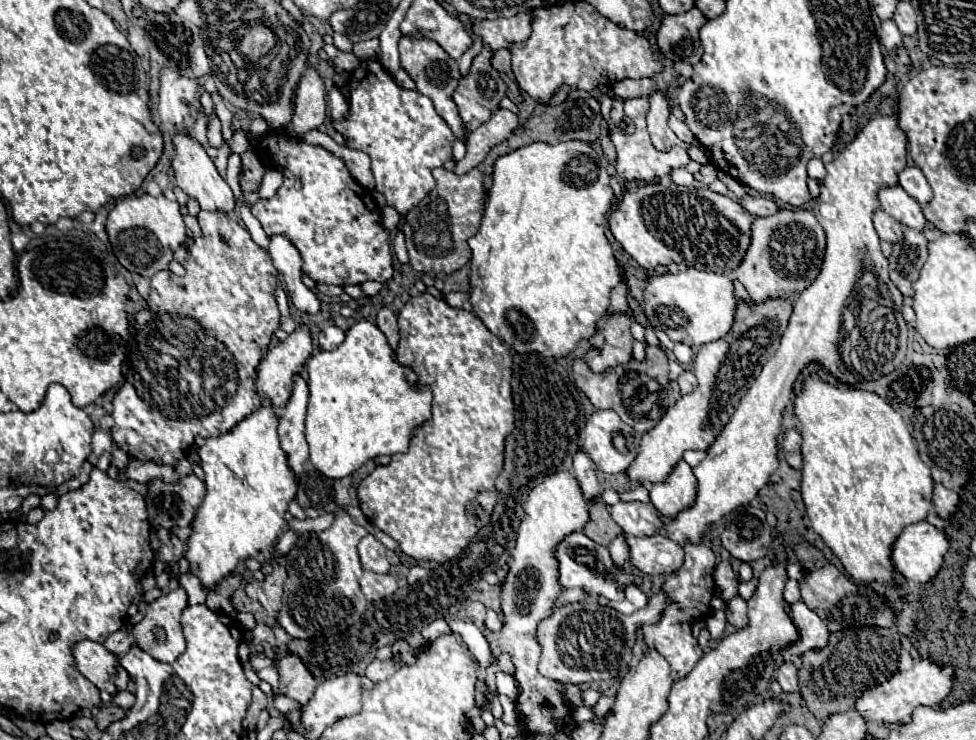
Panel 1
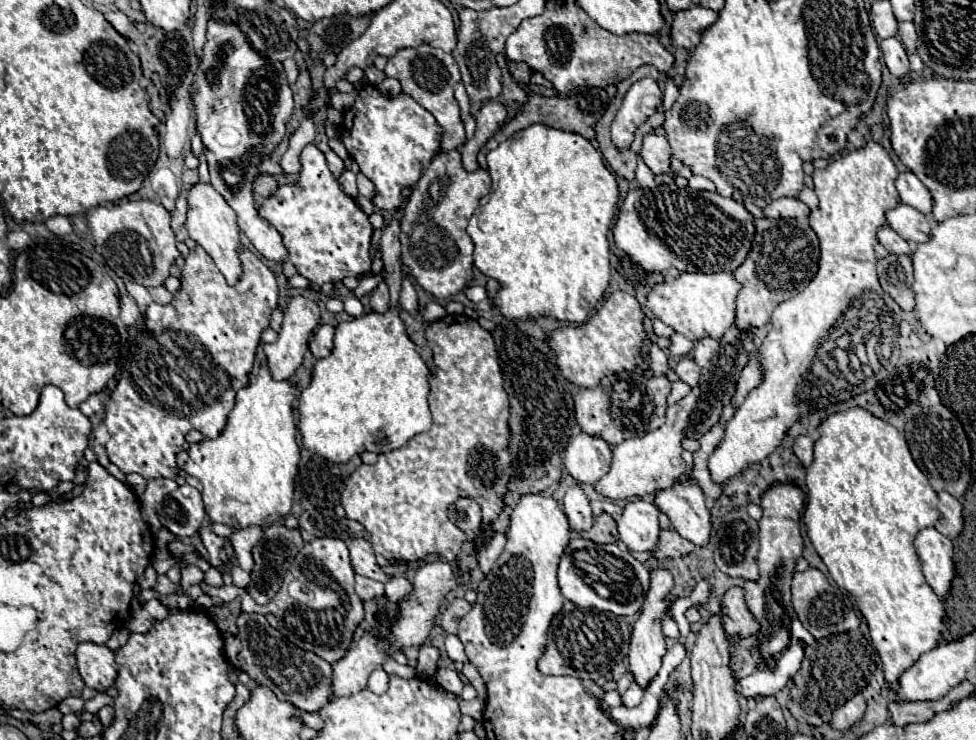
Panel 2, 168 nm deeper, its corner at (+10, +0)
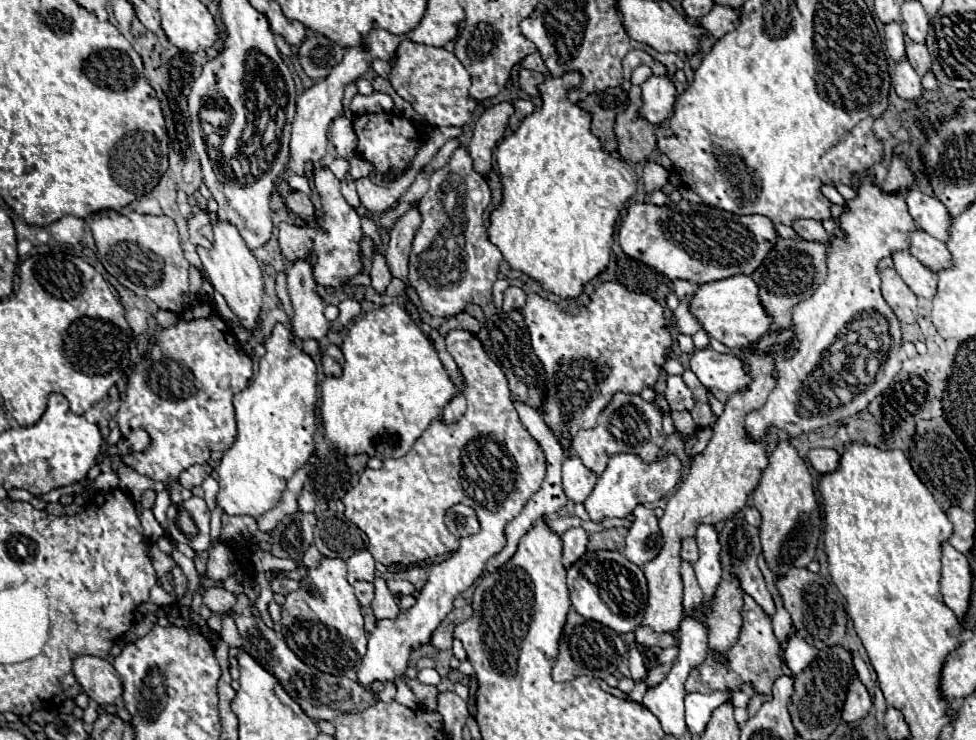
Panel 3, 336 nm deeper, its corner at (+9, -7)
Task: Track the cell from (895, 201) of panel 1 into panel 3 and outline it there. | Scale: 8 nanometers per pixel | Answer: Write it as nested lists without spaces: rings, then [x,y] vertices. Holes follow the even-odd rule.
[[[915,230],[911,232],[911,250],[909,250],[923,266],[927,266],[929,270],[937,272],[937,270],[945,270],[949,266],[953,266],[951,262],[951,254],[945,246],[945,242],[929,236],[923,230]]]

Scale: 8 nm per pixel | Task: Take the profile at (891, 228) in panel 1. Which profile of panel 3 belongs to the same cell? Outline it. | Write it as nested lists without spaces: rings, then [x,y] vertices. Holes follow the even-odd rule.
[[[895,252],[893,262],[895,262],[895,270],[903,278],[903,282],[913,290],[915,296],[931,300],[933,294],[937,294],[937,274],[925,268],[909,252]]]

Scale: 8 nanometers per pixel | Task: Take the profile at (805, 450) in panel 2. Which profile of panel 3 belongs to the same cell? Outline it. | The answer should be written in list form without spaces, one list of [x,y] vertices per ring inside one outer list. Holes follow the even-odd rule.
[[[815,448],[809,452],[809,460],[813,464],[815,470],[819,470],[821,474],[829,474],[833,470],[837,470],[839,466],[839,452],[837,450],[827,450],[827,448]]]

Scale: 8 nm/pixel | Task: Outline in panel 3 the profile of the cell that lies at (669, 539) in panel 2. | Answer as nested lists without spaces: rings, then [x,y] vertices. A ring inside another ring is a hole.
[[[687,538],[683,540],[683,546],[681,546],[681,558],[687,560],[687,562],[697,562],[699,558],[699,550],[697,550],[697,540],[695,538]]]

